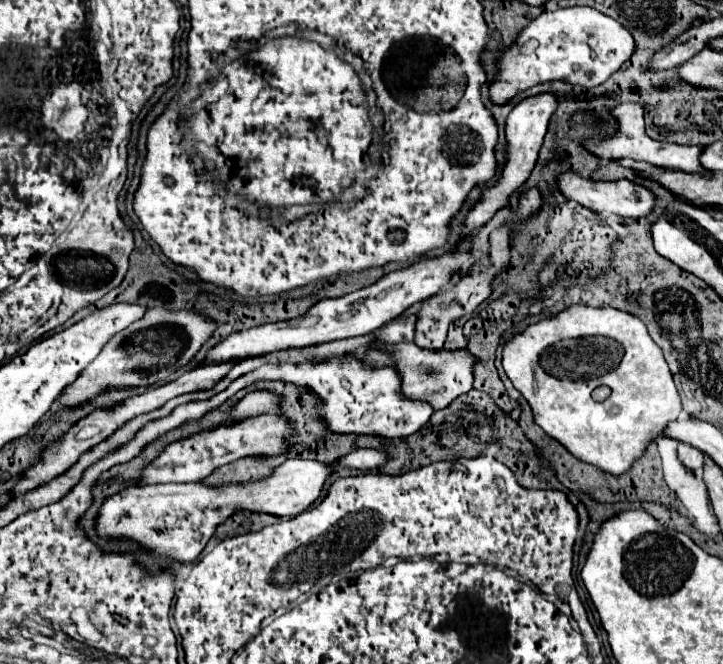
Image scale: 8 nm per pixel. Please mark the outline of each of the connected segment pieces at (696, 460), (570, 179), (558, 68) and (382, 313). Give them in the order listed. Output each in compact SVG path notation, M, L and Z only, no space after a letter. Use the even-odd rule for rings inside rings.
M680 443L680 445L678 445L678 459L680 459L680 463L682 463L686 469L690 469L690 471L696 471L696 469L702 467L702 461L704 461L702 455L704 455L704 453L698 451L698 449L694 449L692 445L686 445L686 443Z
M564 173L560 175L558 179L558 185L560 185L560 191L592 209L592 211L598 211L598 213L610 213L610 215L618 215L618 217L630 217L630 219L642 219L642 217L648 217L652 211L654 211L654 203L656 203L656 195L640 185L640 183L634 183L634 181L628 181L628 179L620 179L620 181L614 181L614 183L606 183L606 181L592 181L592 179L582 179L574 173Z
M566 7L552 13L544 11L522 29L516 43L504 53L500 75L490 87L490 99L494 103L506 103L516 93L552 79L568 79L574 85L596 87L612 77L632 53L634 39L630 31L592 7ZM530 41L536 41L538 45L528 49L526 45Z
M452 249L450 253L442 255L440 259L428 259L428 261L414 263L408 269L392 271L392 273L384 275L382 279L378 279L370 287L364 287L364 289L354 291L350 295L344 295L340 299L318 301L300 317L294 317L294 319L288 319L288 321L264 323L264 325L258 325L258 327L250 327L250 329L230 333L216 347L212 347L208 351L206 361L196 365L196 367L216 365L216 363L230 361L230 359L268 355L272 351L282 351L282 349L288 349L288 347L306 347L306 345L318 345L318 343L326 343L326 341L338 341L338 339L374 333L378 327L382 327L386 321L398 317L408 307L436 295L440 291L440 287L450 283L452 273L466 269L466 265L470 265L470 263L472 263L470 257L458 255L456 249Z

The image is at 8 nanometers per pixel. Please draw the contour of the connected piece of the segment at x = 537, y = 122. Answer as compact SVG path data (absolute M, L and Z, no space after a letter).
M540 93L540 95L534 95L534 97L526 97L522 99L520 103L516 103L516 107L512 109L512 113L508 115L506 119L506 139L508 139L508 155L506 155L506 167L502 171L502 177L496 181L496 185L492 189L488 189L482 199L478 201L478 205L470 211L468 219L466 219L466 231L464 231L464 237L468 233L472 233L476 227L484 225L500 207L504 207L508 203L508 197L528 179L534 163L536 163L536 157L538 157L538 151L540 151L540 145L544 141L544 135L546 135L546 127L548 127L548 121L550 117L554 115L554 111L558 109L558 95L554 93Z

